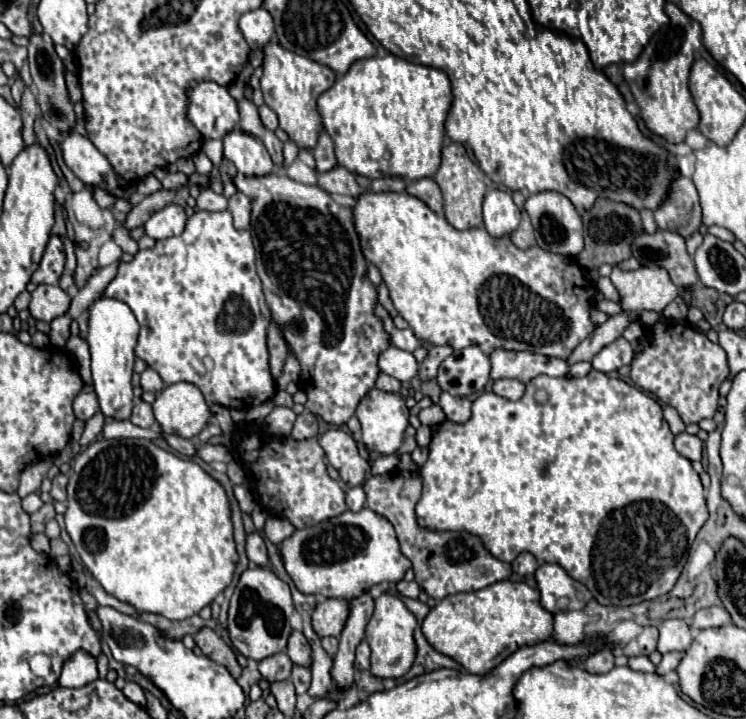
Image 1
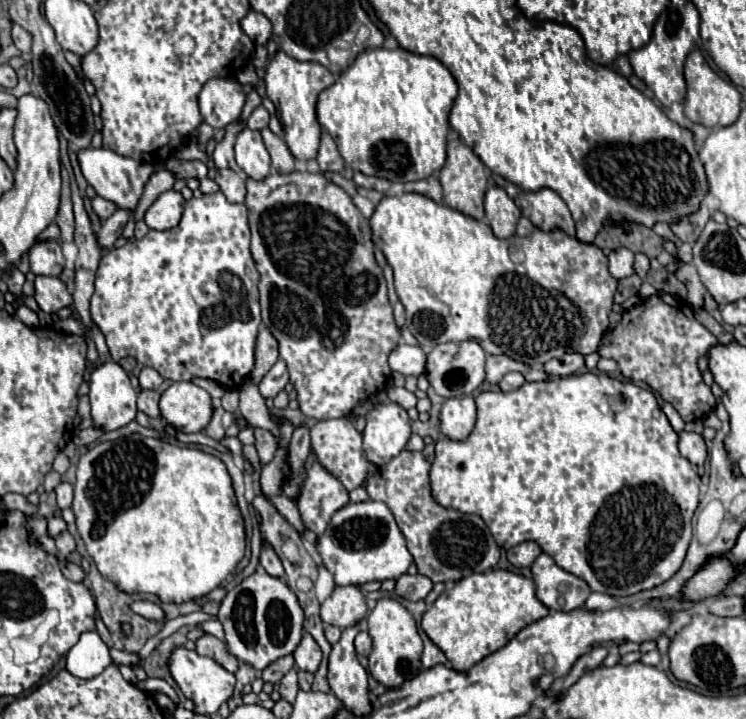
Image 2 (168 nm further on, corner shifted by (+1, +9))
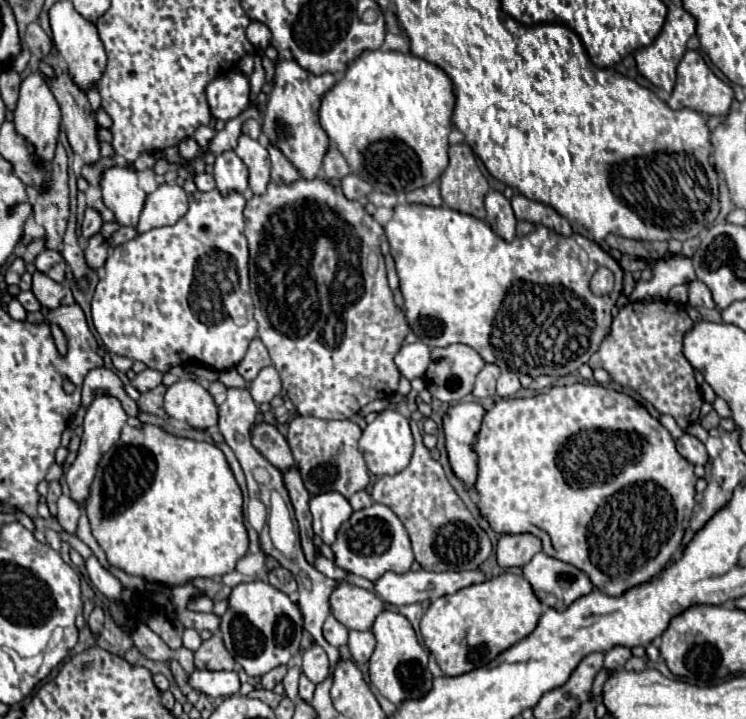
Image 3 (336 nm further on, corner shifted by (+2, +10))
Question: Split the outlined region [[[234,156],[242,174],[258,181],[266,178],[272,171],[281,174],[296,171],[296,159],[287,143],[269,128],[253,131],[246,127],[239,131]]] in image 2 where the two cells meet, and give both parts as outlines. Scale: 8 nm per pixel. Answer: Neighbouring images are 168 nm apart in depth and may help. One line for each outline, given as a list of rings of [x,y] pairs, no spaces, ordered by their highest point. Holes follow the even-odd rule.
[[[245,128],[236,135],[234,156],[242,174],[254,180],[263,180],[272,173],[271,159],[260,131]]]
[[[264,128],[264,130],[260,131],[260,134],[265,147],[267,147],[267,152],[269,152],[272,171],[281,174],[290,174],[290,172],[296,171],[296,159],[289,151],[284,139],[275,135],[269,128]]]

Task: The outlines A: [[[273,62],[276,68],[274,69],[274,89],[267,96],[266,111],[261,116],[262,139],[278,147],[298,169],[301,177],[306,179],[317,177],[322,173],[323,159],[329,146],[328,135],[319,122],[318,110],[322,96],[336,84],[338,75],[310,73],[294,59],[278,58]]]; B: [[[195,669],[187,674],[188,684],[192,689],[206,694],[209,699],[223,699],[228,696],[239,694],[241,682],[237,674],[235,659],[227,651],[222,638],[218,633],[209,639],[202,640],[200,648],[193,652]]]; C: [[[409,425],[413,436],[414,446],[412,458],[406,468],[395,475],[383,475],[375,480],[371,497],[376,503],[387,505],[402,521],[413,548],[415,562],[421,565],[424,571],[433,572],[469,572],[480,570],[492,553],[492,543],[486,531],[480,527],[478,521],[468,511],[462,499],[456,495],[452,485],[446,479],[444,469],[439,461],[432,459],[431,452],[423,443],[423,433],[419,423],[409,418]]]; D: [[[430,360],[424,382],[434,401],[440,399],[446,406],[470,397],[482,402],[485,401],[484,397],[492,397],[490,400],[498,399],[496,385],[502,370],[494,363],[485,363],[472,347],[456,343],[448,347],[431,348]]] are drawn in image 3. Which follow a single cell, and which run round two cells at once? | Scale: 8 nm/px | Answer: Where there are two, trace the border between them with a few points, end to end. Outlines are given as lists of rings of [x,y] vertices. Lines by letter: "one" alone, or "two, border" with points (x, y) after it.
A: one
B: two, border (195, 668), (208, 668), (211, 670), (236, 669)
C: one
D: two, border (486, 364), (475, 377), (471, 396)

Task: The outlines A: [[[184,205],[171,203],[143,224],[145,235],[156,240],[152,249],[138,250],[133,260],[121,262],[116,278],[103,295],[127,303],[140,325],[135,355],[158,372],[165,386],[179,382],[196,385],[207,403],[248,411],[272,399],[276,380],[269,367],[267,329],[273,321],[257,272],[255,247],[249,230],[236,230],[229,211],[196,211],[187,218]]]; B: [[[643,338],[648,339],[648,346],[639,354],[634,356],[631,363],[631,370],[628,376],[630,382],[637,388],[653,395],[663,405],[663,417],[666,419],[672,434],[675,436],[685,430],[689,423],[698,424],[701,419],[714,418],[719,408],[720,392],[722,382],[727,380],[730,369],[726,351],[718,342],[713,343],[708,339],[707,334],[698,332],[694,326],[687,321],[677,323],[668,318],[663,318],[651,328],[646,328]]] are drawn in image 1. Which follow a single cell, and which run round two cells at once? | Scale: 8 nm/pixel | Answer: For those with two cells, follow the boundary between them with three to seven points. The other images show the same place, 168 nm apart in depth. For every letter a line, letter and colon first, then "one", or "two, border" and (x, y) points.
A: two, border (187, 218), (181, 233), (156, 241)
B: two, border (663, 405), (670, 405), (685, 424)

